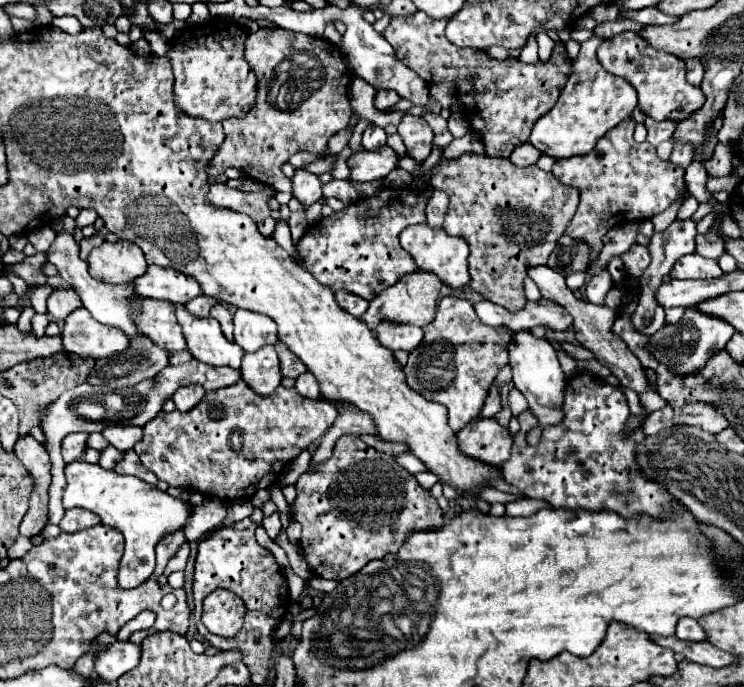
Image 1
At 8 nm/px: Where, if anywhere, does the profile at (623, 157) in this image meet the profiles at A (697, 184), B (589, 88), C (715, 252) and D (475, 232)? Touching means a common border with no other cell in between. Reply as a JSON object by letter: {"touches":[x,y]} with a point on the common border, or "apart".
{"A":{"touches":[683,178]},"B":{"touches":[595,144]},"C":"apart","D":{"touches":[574,188]}}

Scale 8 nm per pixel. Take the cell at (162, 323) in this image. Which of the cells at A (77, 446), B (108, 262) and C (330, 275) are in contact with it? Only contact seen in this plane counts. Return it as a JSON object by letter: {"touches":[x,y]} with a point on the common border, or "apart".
{"A":"apart","B":"apart","C":"apart"}

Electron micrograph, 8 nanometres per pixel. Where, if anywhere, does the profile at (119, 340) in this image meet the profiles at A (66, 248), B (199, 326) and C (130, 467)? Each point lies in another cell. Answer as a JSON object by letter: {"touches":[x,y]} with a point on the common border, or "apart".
{"A":{"touches":[106,323]},"B":"apart","C":"apart"}

